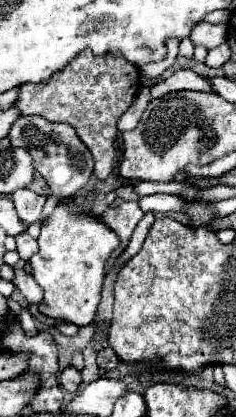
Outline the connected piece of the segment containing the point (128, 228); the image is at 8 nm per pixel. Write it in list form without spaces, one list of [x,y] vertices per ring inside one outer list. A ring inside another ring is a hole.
[[[124,202],[124,204],[116,206],[116,208],[108,208],[108,210],[102,214],[102,220],[120,236],[120,246],[118,246],[116,254],[110,258],[108,270],[112,268],[112,260],[114,260],[116,256],[120,256],[120,254],[124,252],[124,248],[128,246],[130,236],[132,236],[136,224],[142,220],[142,216],[144,216],[144,212],[140,210],[138,202]]]

